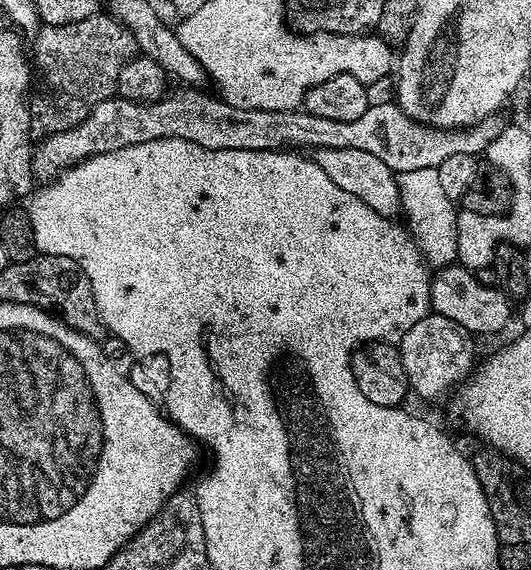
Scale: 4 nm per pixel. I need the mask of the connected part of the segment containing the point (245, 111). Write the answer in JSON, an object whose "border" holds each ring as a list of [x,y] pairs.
{"border":[[[176,88],[173,92],[165,93],[164,97],[154,100],[153,102],[135,102],[129,98],[121,98],[119,96],[113,96],[102,100],[102,104],[98,104],[90,112],[90,116],[86,116],[86,120],[82,120],[82,124],[77,126],[68,126],[65,130],[60,130],[57,134],[50,134],[41,137],[39,141],[35,143],[32,151],[32,177],[39,180],[41,183],[47,184],[60,177],[65,170],[75,166],[77,162],[83,162],[86,158],[93,158],[96,154],[105,154],[106,152],[112,152],[118,148],[126,148],[127,146],[133,146],[134,144],[146,144],[150,140],[162,140],[163,138],[181,138],[186,140],[190,144],[198,144],[202,148],[207,150],[283,150],[287,151],[289,148],[304,148],[300,146],[312,146],[316,150],[322,148],[359,148],[361,152],[370,152],[373,156],[378,156],[378,160],[382,160],[382,164],[386,164],[386,168],[390,168],[393,174],[397,176],[403,176],[406,172],[414,172],[418,168],[436,168],[442,164],[442,160],[447,160],[450,156],[458,156],[459,154],[470,154],[473,156],[480,156],[485,153],[490,144],[490,140],[494,140],[494,136],[498,136],[498,132],[502,132],[506,125],[505,119],[500,119],[499,113],[494,113],[488,118],[482,119],[481,122],[474,122],[465,125],[463,128],[453,128],[450,130],[442,130],[439,128],[429,128],[421,123],[415,122],[410,116],[404,114],[404,109],[400,107],[395,101],[389,100],[389,102],[376,102],[373,101],[366,108],[366,112],[362,112],[362,116],[358,116],[358,120],[325,120],[322,116],[314,116],[305,112],[303,109],[297,108],[294,110],[259,110],[258,108],[246,108],[242,104],[234,102],[225,102],[223,98],[217,96],[215,93],[207,94],[207,89],[204,88]]]}

